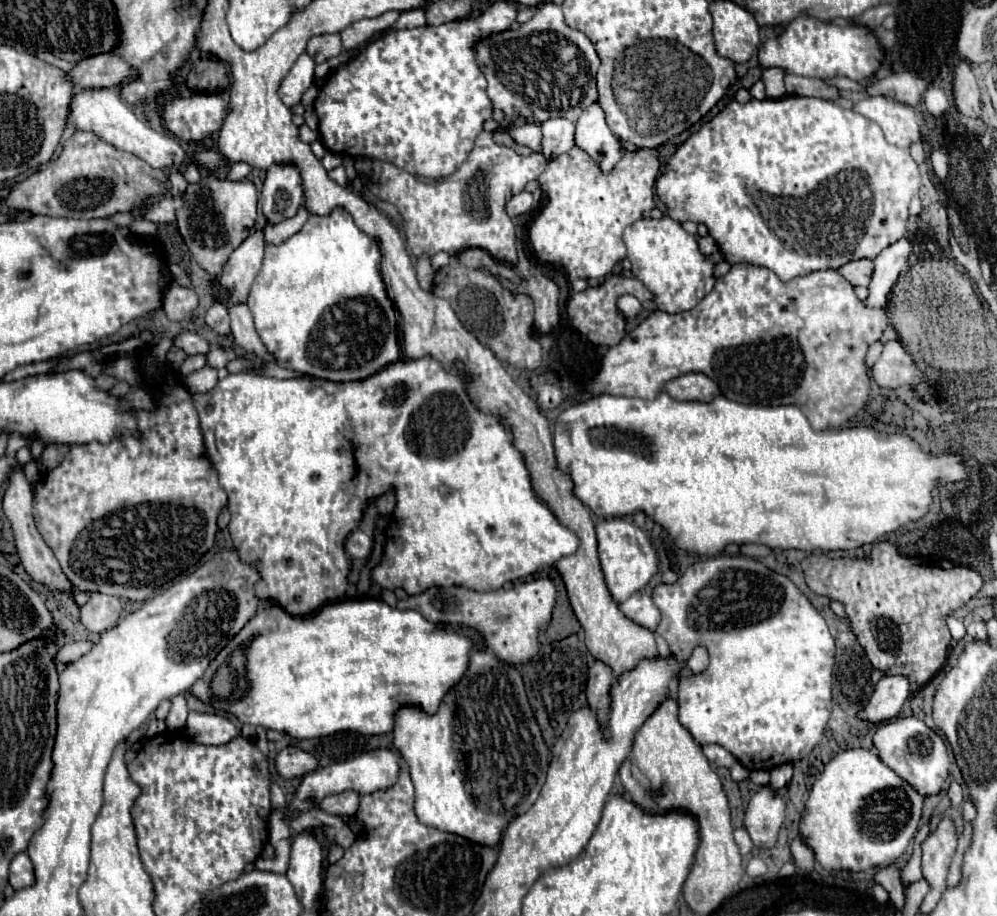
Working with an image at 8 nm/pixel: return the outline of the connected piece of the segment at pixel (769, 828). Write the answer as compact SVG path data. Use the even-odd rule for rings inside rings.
M762 787L748 803L744 827L756 849L772 849L778 841L778 831L784 823L786 789L772 793Z

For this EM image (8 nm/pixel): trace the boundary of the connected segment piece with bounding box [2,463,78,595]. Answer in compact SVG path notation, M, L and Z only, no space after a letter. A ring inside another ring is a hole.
M14 465L12 467L12 473L8 477L8 489L4 493L4 499L2 499L2 509L4 509L4 515L6 519L10 521L12 525L12 531L14 531L14 541L16 541L16 551L18 551L18 557L22 561L22 567L26 569L26 573L36 581L36 583L42 583L44 587L48 587L50 591L58 591L58 593L66 593L66 595L72 595L72 593L78 593L68 577L62 573L56 557L52 555L50 547L44 543L44 539L40 537L36 525L34 525L34 519L32 519L32 489L30 489L30 483L24 475L24 467L22 465Z

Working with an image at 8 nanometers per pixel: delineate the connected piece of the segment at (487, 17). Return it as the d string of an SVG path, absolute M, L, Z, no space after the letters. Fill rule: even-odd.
M496 1L492 3L480 17L476 19L460 19L460 21L450 21L450 23L442 23L438 27L414 27L414 29L400 29L400 31L390 31L386 37L378 39L376 43L368 45L362 53L358 53L356 57L352 57L348 63L340 65L334 73L330 73L330 77L326 79L326 83L320 87L320 93L314 101L314 111L318 115L318 133L320 133L320 141L322 145L336 155L342 157L368 157L368 159L380 159L380 161L388 161L394 163L396 167L412 173L412 175L422 175L428 179L442 179L452 175L470 155L470 151L474 149L474 139L478 137L478 133L482 131L484 121L492 119L492 103L486 95L486 77L482 75L476 59L474 59L474 43L478 43L478 39L486 39L486 35L496 35L502 31L508 31L508 27L514 23L516 19L516 5L510 1Z

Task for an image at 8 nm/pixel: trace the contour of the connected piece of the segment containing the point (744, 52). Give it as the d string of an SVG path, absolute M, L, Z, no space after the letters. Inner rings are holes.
M712 1L710 15L714 19L714 45L718 55L746 63L758 49L758 23L752 13L736 5L734 1Z

